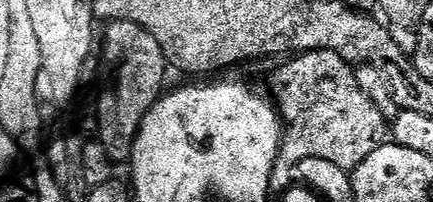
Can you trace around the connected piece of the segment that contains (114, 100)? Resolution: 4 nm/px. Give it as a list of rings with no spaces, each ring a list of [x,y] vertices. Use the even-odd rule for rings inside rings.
[[[112,20],[106,27],[105,45],[103,47],[103,89],[99,105],[95,107],[99,126],[97,133],[110,154],[112,162],[126,162],[128,148],[123,141],[134,142],[135,135],[143,123],[144,117],[151,111],[165,86],[165,71],[169,69],[161,45],[153,35],[132,22]]]

